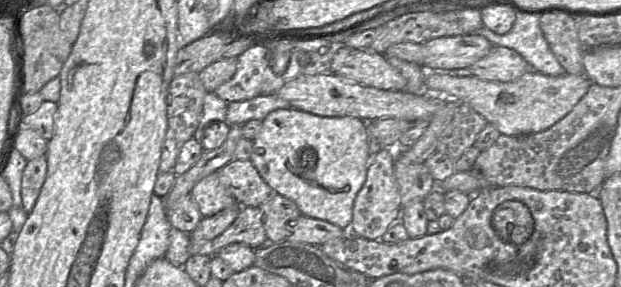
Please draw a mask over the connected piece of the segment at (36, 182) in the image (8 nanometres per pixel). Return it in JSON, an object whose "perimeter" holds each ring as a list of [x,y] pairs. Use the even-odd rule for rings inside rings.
{"perimeter":[[[46,155],[27,162],[23,171],[21,183],[22,207],[26,213],[29,214],[33,210],[46,176]]]}

